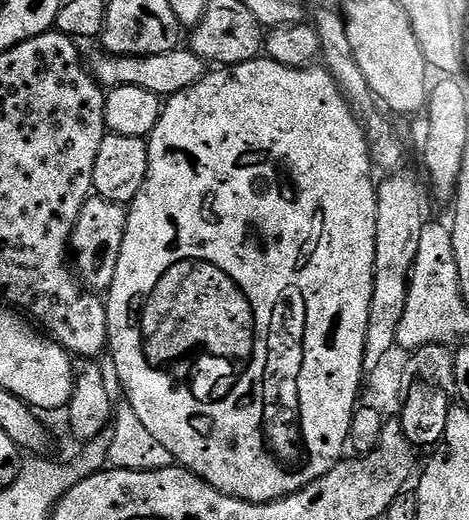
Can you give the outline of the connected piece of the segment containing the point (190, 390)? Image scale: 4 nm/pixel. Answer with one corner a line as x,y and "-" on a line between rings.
257,57
245,63
235,63
233,67
212,69
204,78
197,81
190,89
182,89
176,95
167,96
160,112
160,119
154,125
151,135
147,136
148,168
146,181
142,181
142,189
138,197
127,208
128,224
122,237
122,253
118,253
118,269
114,269
114,281
106,292
108,309
108,347
118,369
118,377
123,387
123,398
133,406
138,418
146,425
151,436
159,444
164,445
172,454
173,460
188,471
193,471
202,481
206,481
214,489
226,493
235,499
251,503
269,503
290,497
298,493
306,485
318,481
318,477
326,477
334,465
345,458
349,446
350,425
352,414
356,411
358,400
362,395
362,380
365,378
364,346
366,345
366,321
370,321
370,297
374,293
374,241
378,233
378,201
376,200
377,180
372,180
374,164
372,152
368,150
366,127
358,118
343,93
338,89
334,77
323,66
287,67
278,65
278,61
267,57

